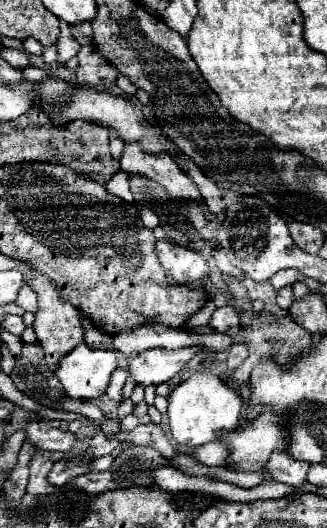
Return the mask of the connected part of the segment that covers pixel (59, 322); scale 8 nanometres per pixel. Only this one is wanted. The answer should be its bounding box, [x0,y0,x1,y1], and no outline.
[20,261,84,373]

